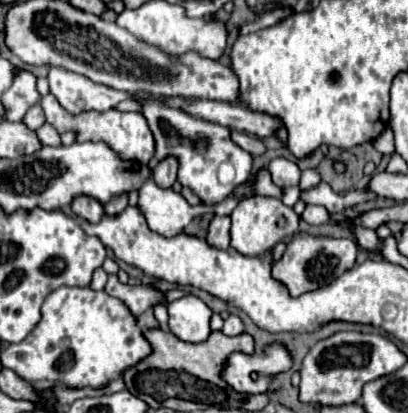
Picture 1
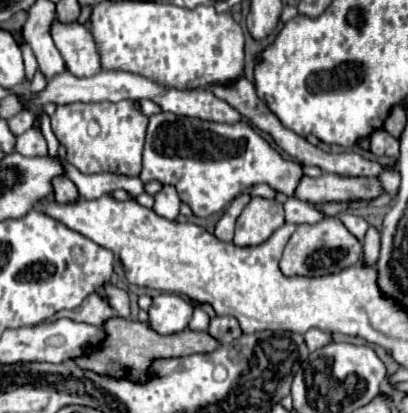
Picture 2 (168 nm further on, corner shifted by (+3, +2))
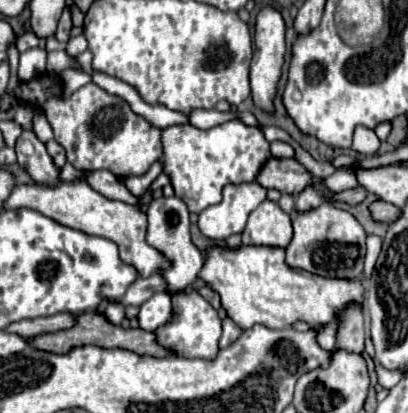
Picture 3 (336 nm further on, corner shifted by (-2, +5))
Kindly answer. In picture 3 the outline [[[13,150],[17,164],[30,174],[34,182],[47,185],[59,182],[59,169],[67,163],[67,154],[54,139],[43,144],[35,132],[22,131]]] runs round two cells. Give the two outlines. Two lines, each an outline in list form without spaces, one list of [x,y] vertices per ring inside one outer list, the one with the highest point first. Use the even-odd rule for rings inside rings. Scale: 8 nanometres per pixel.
[[[22,131],[13,150],[17,156],[17,164],[30,174],[34,182],[47,185],[59,182],[59,168],[54,166],[45,144],[40,142],[35,132]]]
[[[49,140],[48,143],[45,144],[47,148],[48,155],[52,157],[52,160],[54,162],[54,166],[56,168],[61,169],[65,164],[67,163],[67,154],[66,151],[64,151],[64,148],[58,144],[58,142],[55,142],[55,140]]]

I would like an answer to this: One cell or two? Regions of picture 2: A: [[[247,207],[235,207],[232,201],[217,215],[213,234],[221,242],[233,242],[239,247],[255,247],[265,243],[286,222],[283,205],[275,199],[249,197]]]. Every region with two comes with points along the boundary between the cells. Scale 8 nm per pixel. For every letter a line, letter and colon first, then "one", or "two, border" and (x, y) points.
A: two, border (241, 207), (235, 221), (232, 241)

